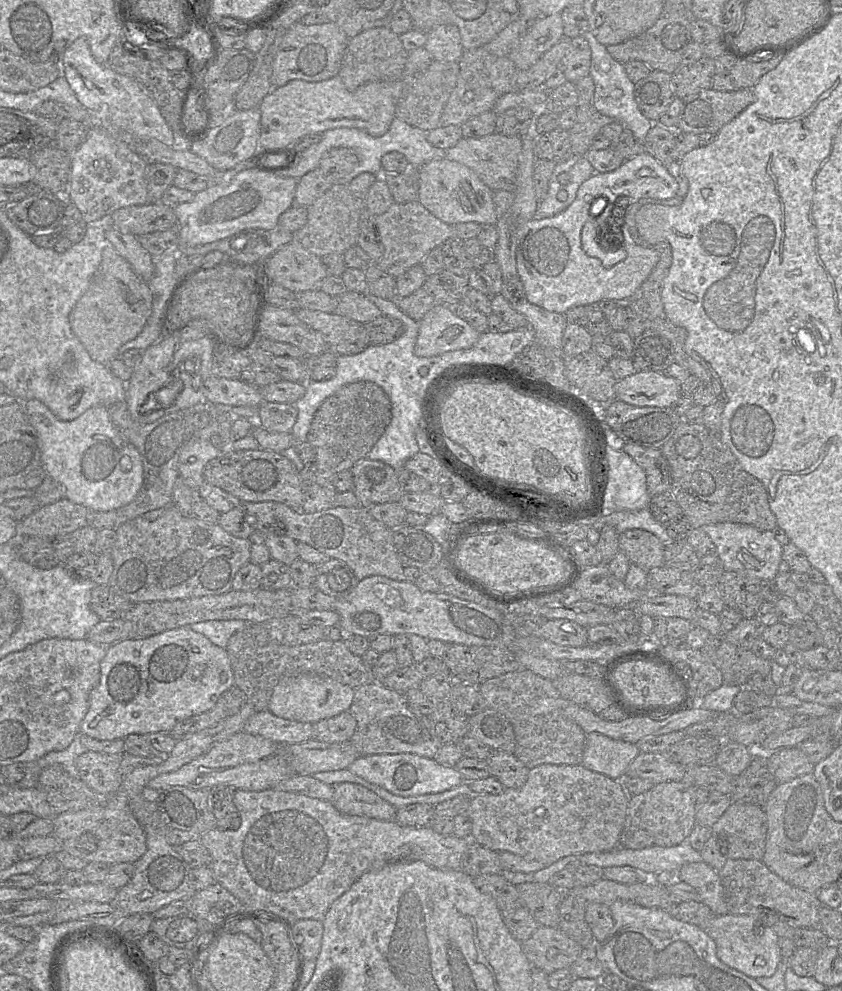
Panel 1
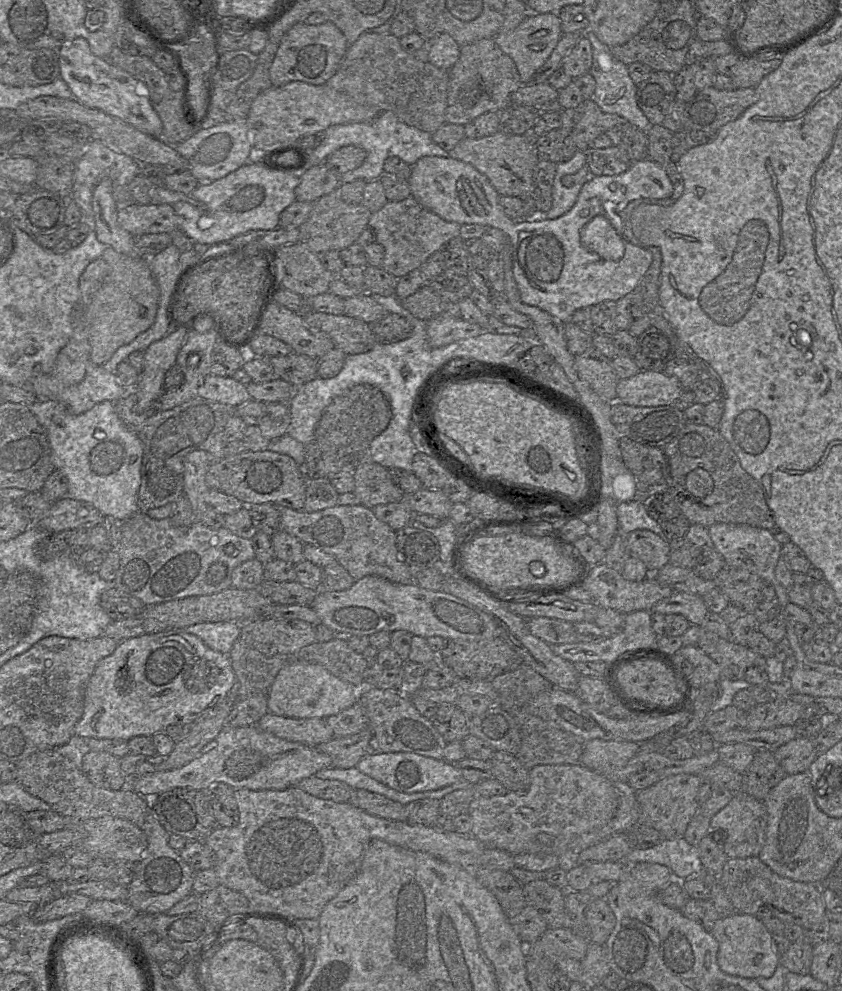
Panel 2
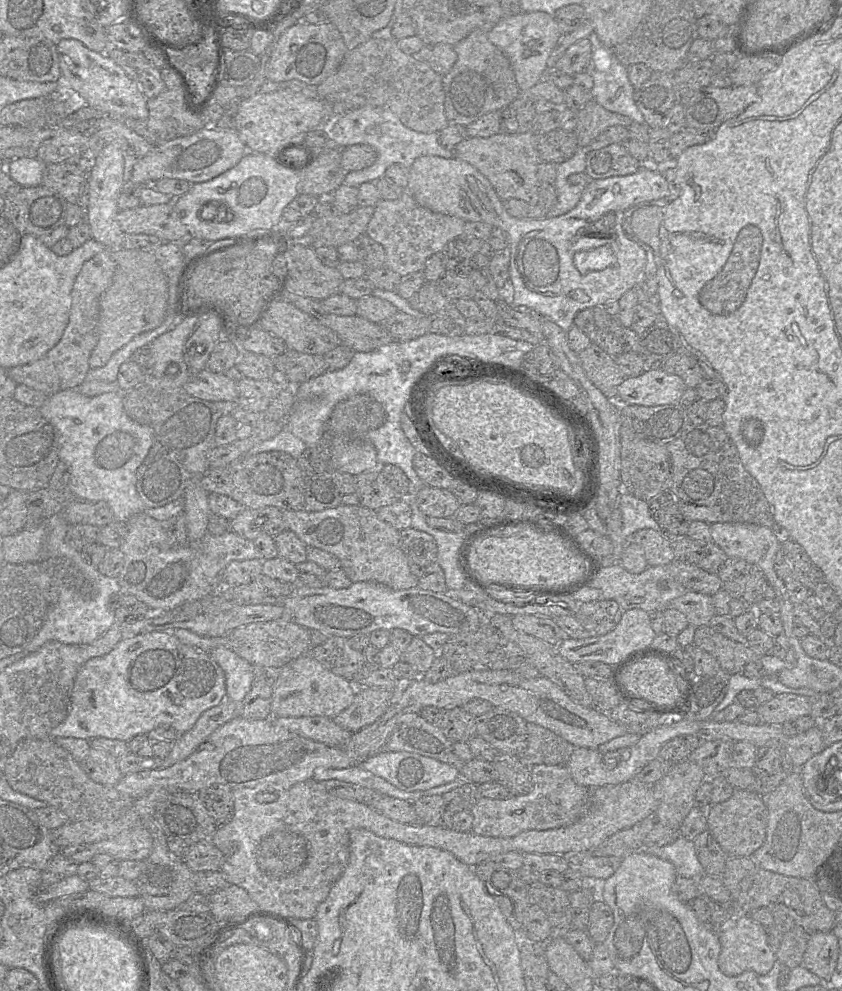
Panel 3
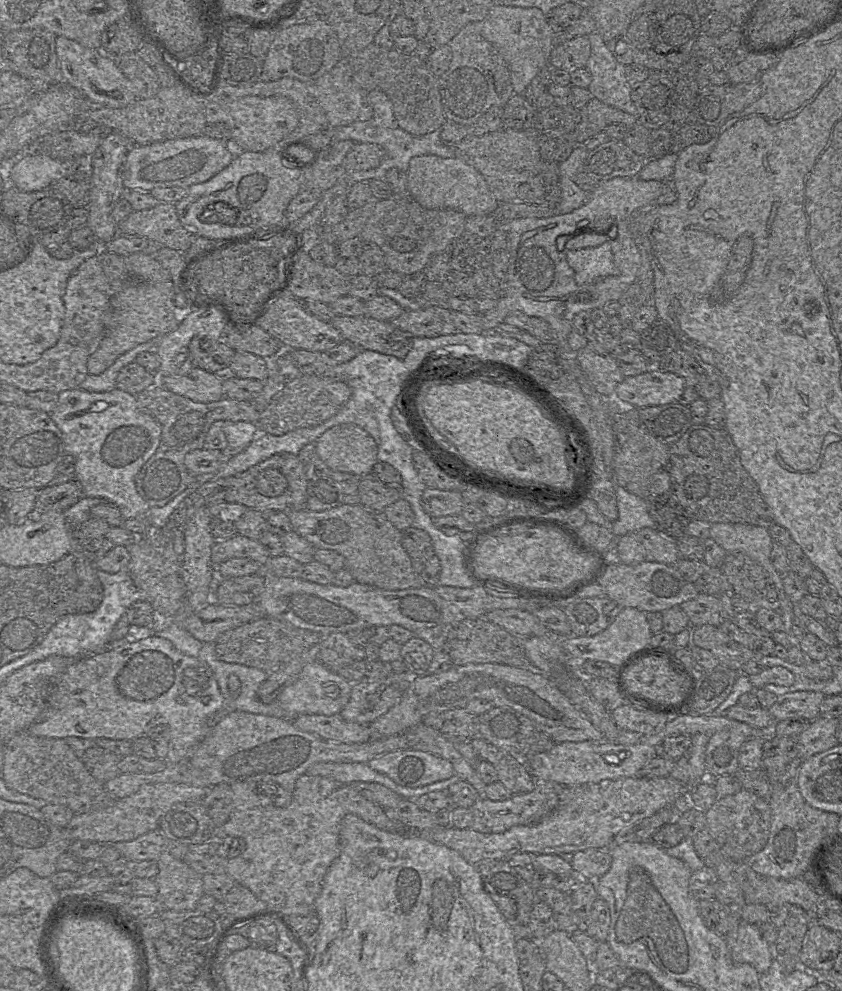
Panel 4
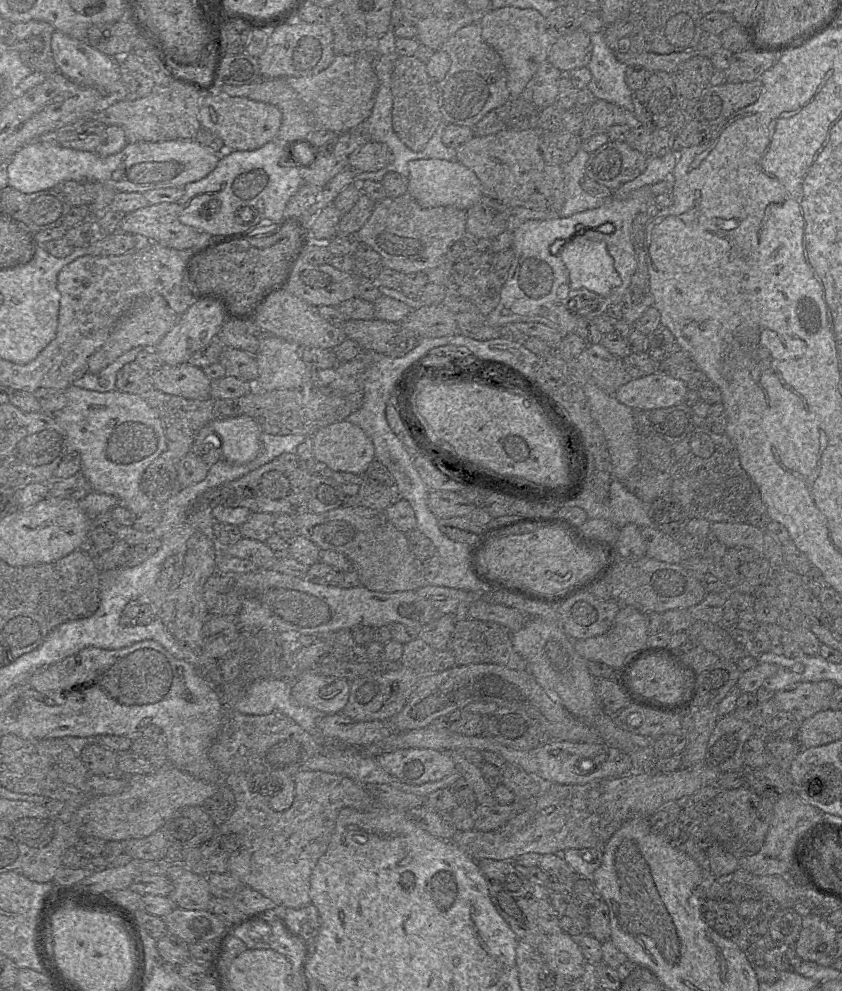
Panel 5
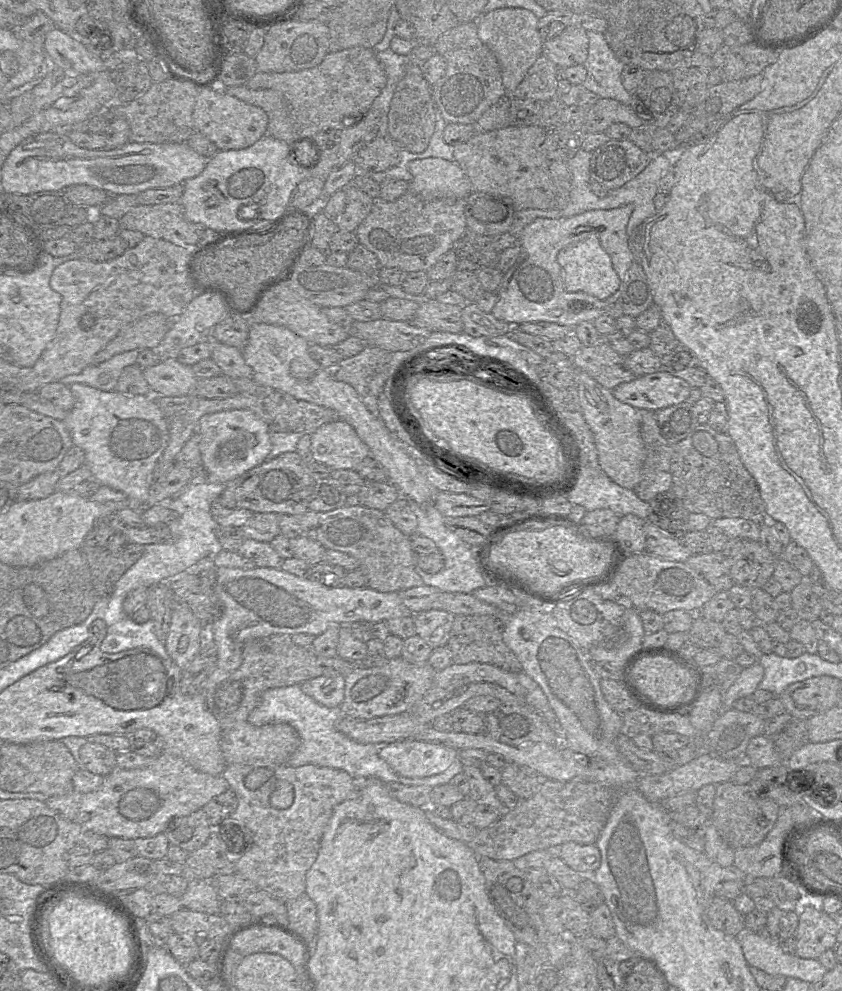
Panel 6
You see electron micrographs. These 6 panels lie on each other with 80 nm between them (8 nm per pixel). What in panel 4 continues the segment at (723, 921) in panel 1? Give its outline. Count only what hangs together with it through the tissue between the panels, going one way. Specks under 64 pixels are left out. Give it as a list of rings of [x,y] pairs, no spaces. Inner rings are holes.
[[[741,921],[736,930],[725,937],[735,963],[746,963],[759,974],[766,972],[775,957],[772,946],[763,939],[758,926]]]

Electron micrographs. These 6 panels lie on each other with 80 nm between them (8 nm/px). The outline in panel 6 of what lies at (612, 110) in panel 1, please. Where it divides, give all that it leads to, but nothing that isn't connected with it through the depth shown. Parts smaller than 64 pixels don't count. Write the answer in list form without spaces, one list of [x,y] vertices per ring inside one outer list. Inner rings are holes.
[[[586,31],[588,55],[583,63],[587,75],[582,88],[595,93],[599,98],[609,98],[630,105],[631,93],[622,84],[623,64],[610,49],[604,33]]]

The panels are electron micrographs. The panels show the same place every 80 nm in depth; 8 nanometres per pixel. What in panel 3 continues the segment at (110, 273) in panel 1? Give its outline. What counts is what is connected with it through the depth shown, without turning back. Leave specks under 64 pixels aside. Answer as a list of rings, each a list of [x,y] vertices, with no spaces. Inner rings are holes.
[[[109,249],[116,264],[115,274],[100,300],[98,342],[89,358],[90,369],[103,367],[111,356],[137,335],[159,327],[166,316],[168,281],[152,252],[126,249]]]

